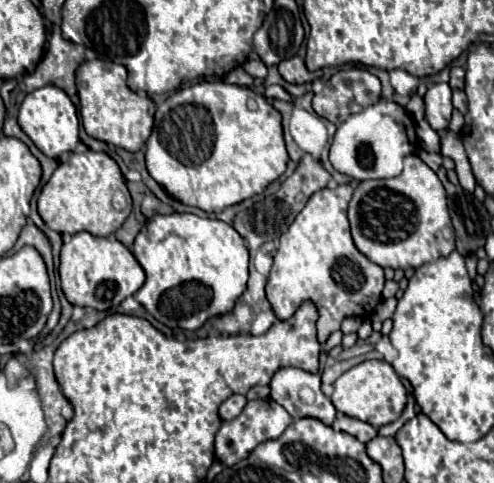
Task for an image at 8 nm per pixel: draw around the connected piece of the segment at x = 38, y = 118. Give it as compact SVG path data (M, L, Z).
M46 85L42 89L36 89L36 91L28 93L26 99L20 105L18 123L20 123L22 131L34 141L34 145L46 157L56 157L58 159L66 153L72 153L76 143L78 143L78 129L80 129L78 113L76 113L76 107L70 101L70 97L60 87Z

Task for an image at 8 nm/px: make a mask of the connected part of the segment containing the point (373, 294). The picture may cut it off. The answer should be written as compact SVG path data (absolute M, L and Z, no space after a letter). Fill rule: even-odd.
M350 185L316 191L288 231L280 237L280 245L274 253L274 265L268 275L266 297L278 319L292 317L304 299L316 303L320 309L320 343L324 343L332 331L340 329L344 317L368 317L382 301L386 281L384 269L362 255L350 235L346 209L352 193L354 189Z

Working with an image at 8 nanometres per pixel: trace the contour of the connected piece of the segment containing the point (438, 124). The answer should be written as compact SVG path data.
M436 83L424 95L426 103L426 119L434 131L442 131L448 127L452 117L452 91L448 83Z

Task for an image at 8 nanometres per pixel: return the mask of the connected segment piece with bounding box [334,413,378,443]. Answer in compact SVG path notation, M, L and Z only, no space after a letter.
M338 413L338 415L336 415L334 429L352 433L352 435L354 435L356 439L360 439L362 443L368 443L368 441L372 441L374 437L378 437L378 429L376 429L376 427L372 427L370 423L364 423L364 421L360 421L360 419L348 417L348 415L344 415L344 413Z

